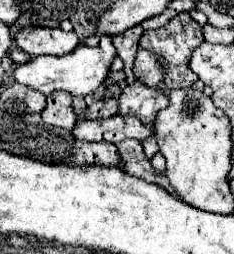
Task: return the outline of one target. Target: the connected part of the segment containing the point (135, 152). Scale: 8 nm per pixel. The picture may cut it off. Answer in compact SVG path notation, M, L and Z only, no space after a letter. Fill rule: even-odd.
M123 140L123 142L119 142L115 148L117 148L117 154L119 154L121 162L123 162L123 164L121 164L123 170L127 170L129 174L133 174L133 176L137 176L137 178L143 178L143 180L147 180L147 182L157 184L157 186L165 188L169 194L173 194L175 198L179 198L177 192L175 192L175 188L167 182L167 176L165 176L165 174L159 174L159 172L151 166L151 162L145 158L143 148L141 148L139 142Z

